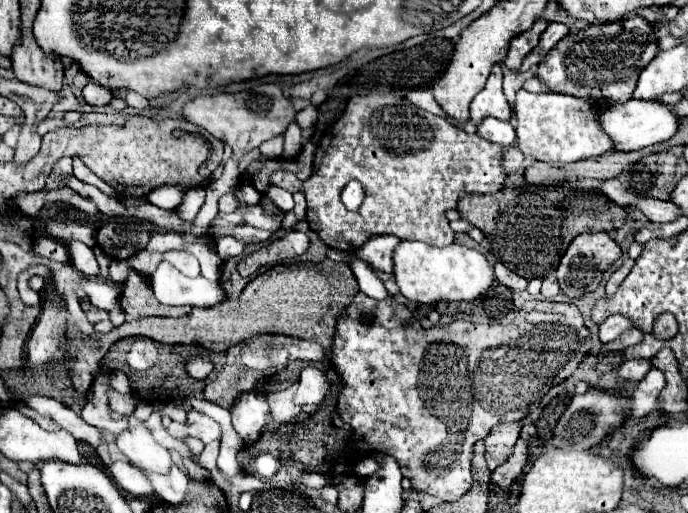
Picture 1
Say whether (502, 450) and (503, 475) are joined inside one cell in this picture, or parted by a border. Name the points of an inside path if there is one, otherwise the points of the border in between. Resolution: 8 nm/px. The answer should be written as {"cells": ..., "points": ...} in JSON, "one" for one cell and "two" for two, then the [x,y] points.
{"cells":"two","points":[[491,471],[496,470],[498,466],[501,466],[512,457],[514,446],[520,437]]}

